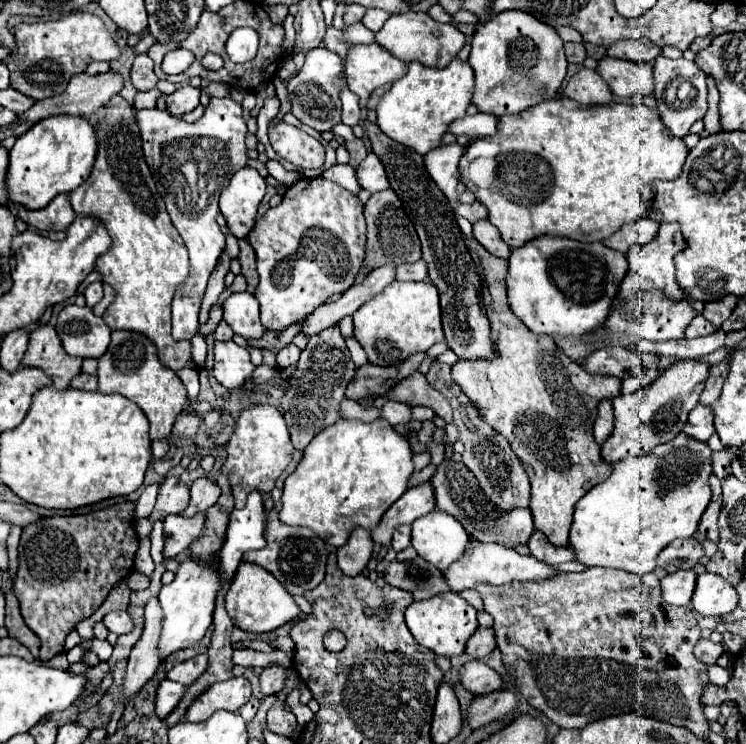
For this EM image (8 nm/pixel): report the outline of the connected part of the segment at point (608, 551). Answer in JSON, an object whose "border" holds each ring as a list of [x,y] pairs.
{"border":[[[678,433],[672,441],[668,443],[662,443],[662,445],[656,445],[648,455],[642,455],[642,457],[636,457],[636,459],[622,459],[614,465],[612,469],[612,475],[602,481],[600,485],[596,485],[594,489],[590,489],[588,495],[584,495],[580,499],[580,503],[576,505],[574,509],[574,523],[572,523],[572,529],[570,529],[570,545],[572,549],[576,551],[576,561],[584,563],[586,567],[616,567],[616,569],[624,569],[624,571],[630,571],[630,573],[636,573],[636,575],[644,575],[648,571],[654,571],[656,567],[656,555],[668,545],[672,543],[674,539],[686,539],[686,537],[692,537],[694,531],[698,529],[698,523],[700,523],[700,517],[702,513],[706,511],[708,503],[710,503],[710,497],[712,497],[712,491],[710,491],[710,479],[712,475],[712,449],[708,443],[704,441],[698,441],[686,433]]]}

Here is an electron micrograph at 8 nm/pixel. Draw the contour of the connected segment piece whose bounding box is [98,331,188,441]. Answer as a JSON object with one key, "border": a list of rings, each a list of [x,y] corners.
{"border":[[[112,331],[112,343],[98,359],[98,391],[118,393],[136,403],[150,421],[150,441],[160,441],[170,435],[172,425],[188,399],[180,377],[160,365],[154,345],[132,331]]]}

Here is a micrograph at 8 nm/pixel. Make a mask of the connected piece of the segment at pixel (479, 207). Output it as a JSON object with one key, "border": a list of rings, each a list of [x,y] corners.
{"border":[[[474,201],[474,203],[470,203],[470,205],[458,205],[458,207],[456,207],[456,213],[458,213],[460,217],[468,219],[470,223],[480,221],[480,219],[488,219],[488,209],[486,209],[486,205],[482,205],[480,201]]]}

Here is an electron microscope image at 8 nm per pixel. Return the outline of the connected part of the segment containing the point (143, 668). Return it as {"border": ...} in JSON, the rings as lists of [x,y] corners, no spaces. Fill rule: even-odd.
{"border":[[[152,597],[146,603],[146,625],[144,633],[138,639],[138,643],[132,647],[124,685],[122,685],[122,703],[132,703],[134,695],[140,693],[140,689],[156,675],[160,665],[160,655],[156,653],[156,641],[160,633],[160,603],[158,597]]]}

